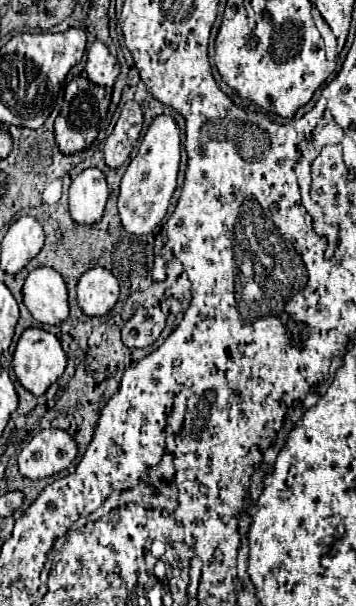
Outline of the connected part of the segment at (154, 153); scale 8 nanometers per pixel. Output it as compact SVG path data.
M159 114L153 118L145 138L139 144L137 156L129 162L119 192L119 216L123 228L129 234L149 234L167 214L171 196L177 188L177 172L179 172L179 152L181 152L181 134L173 116Z

